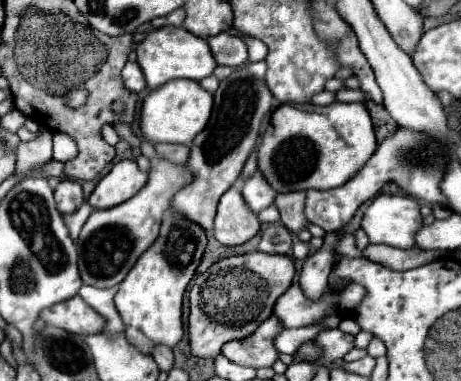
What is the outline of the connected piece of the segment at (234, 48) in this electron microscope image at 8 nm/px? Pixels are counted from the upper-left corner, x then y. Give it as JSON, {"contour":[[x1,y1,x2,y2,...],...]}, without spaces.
{"contour":[[228,31,218,33,218,35,214,35,206,41,208,41,212,55,218,61,218,65,236,67,236,65,242,65,248,59,246,43,240,37,234,37,232,33,228,33]]}

